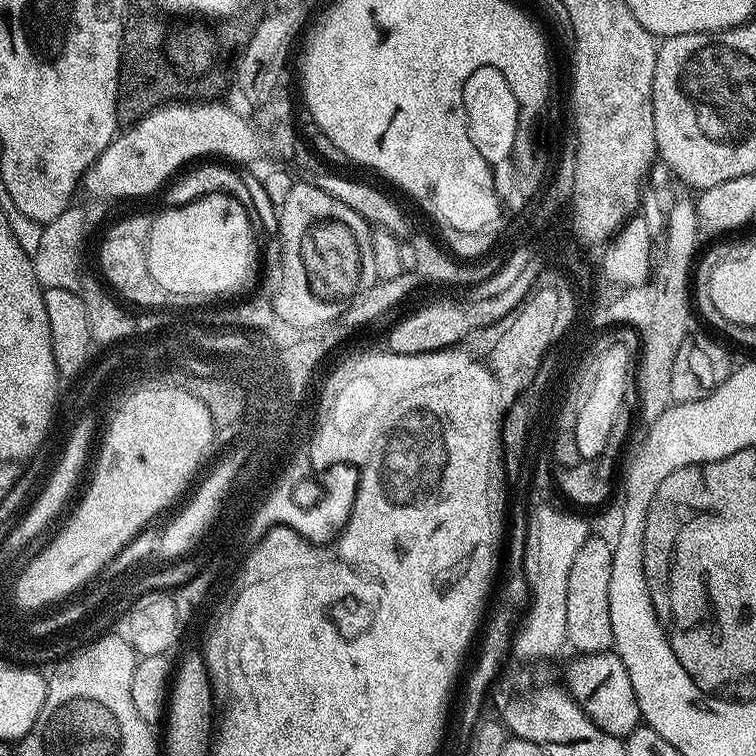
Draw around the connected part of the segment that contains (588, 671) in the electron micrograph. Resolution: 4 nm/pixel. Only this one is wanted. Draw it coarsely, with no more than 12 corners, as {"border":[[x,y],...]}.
{"border":[[615,651],[581,655],[566,687],[606,734],[641,723]]}

